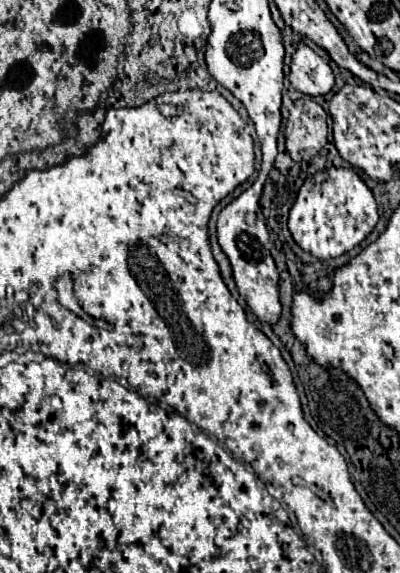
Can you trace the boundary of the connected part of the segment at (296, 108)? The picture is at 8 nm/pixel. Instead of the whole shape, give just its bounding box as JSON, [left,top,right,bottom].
[286,97,326,161]

